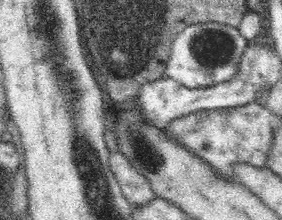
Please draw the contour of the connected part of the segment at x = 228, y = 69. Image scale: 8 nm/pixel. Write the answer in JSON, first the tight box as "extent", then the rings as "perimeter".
{"extent":[165,22,249,88],"perimeter":[[[218,22],[190,24],[174,37],[165,76],[188,88],[213,87],[232,80],[239,72],[240,60],[249,45],[238,27]]]}

